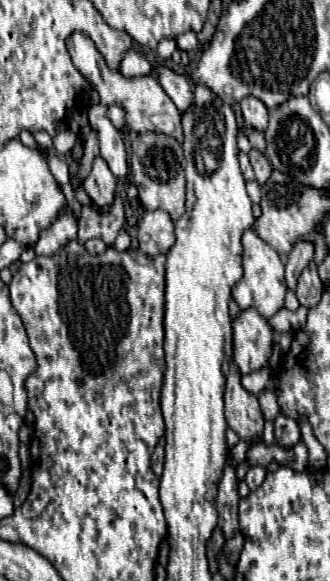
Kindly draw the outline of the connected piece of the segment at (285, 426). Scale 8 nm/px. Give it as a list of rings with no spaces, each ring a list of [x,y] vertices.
[[[278,414],[278,418],[274,420],[274,434],[276,434],[276,442],[278,444],[292,446],[292,444],[296,444],[300,440],[298,422],[294,418]]]

